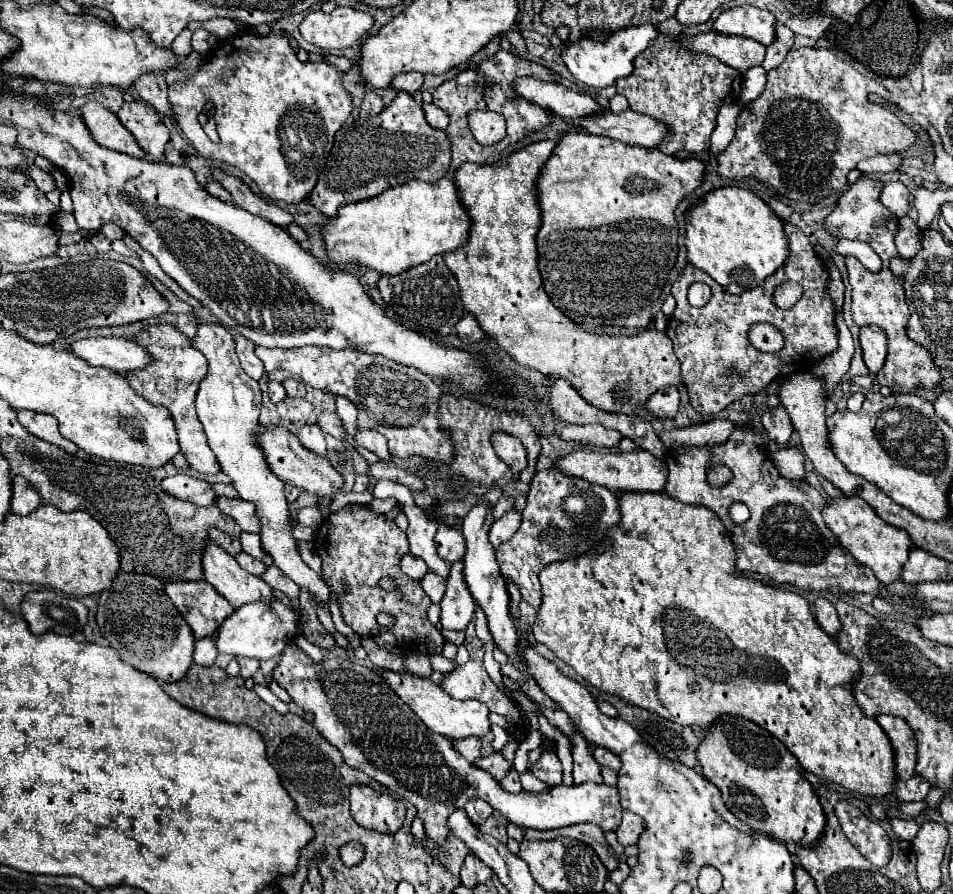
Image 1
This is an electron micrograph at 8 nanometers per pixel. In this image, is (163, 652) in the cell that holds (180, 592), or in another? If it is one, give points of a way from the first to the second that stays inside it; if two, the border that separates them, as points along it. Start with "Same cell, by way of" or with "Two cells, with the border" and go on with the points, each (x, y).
Two cells, with the border (165, 583), (165, 595), (172, 601), (172, 604), (176, 605), (177, 611), (192, 629), (194, 638), (197, 641)

